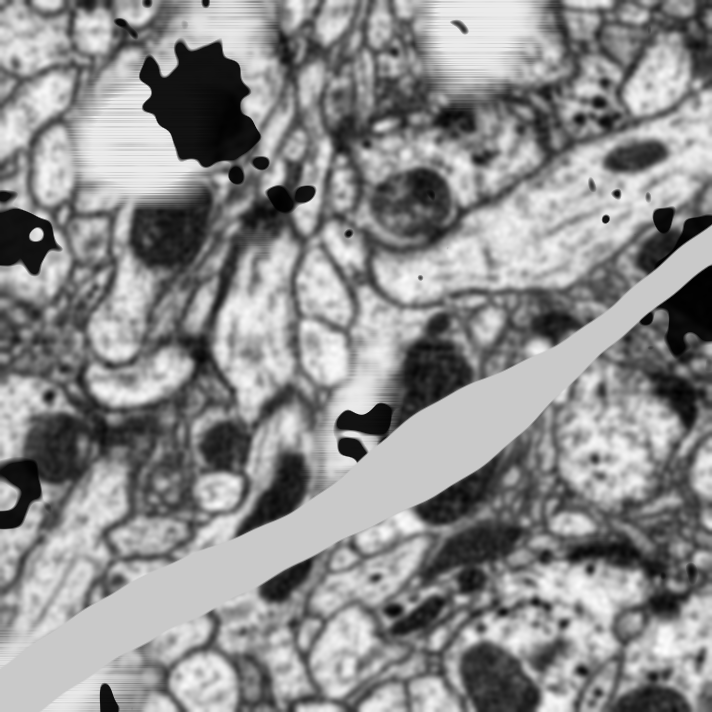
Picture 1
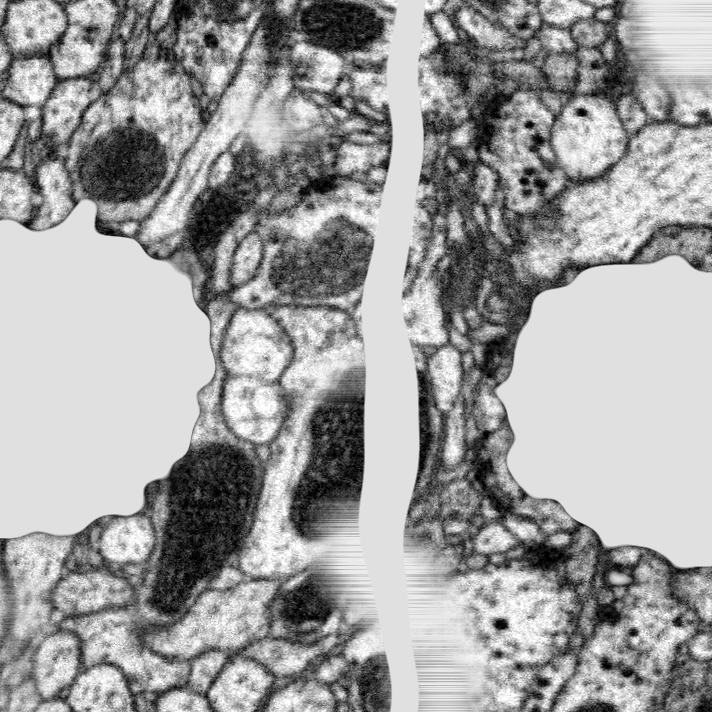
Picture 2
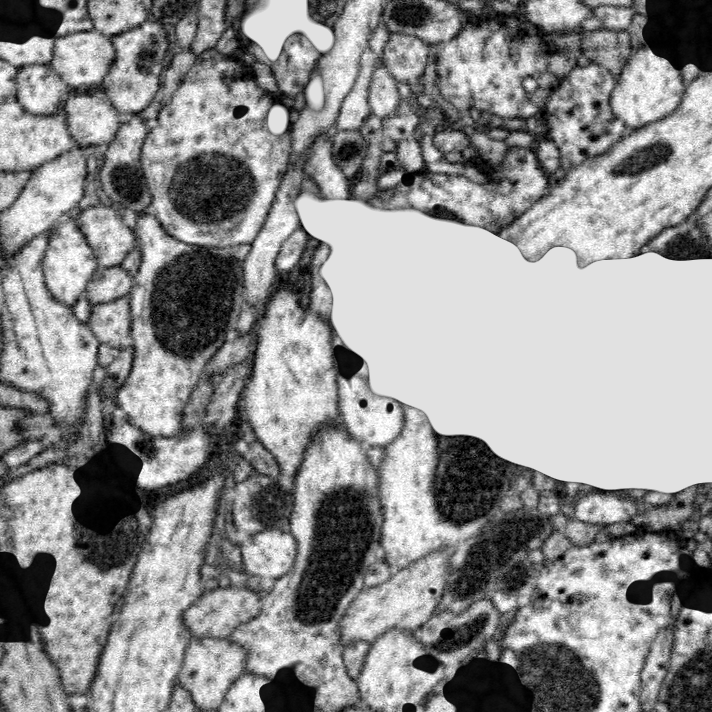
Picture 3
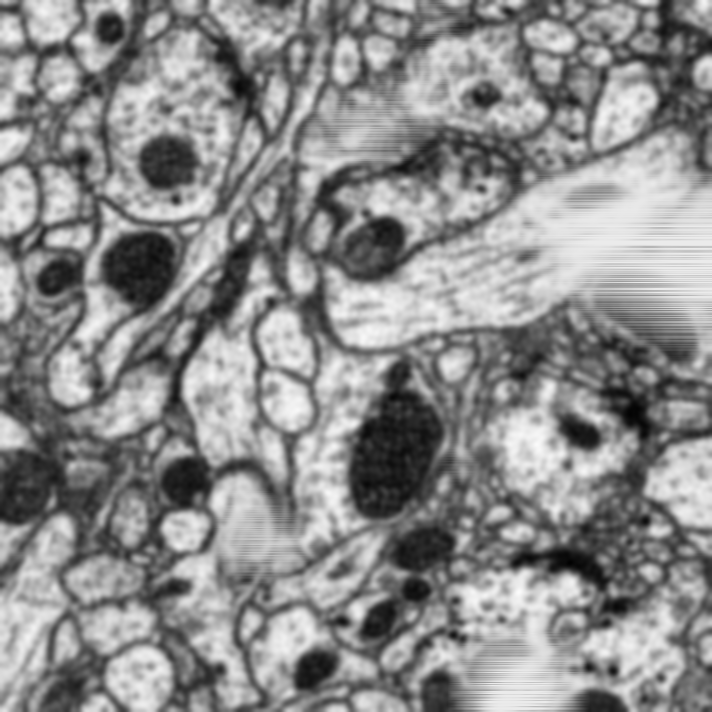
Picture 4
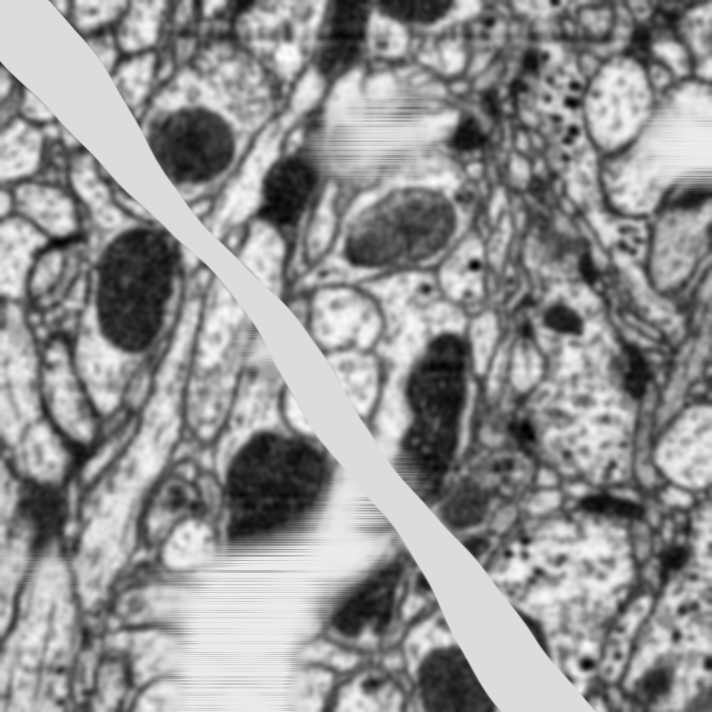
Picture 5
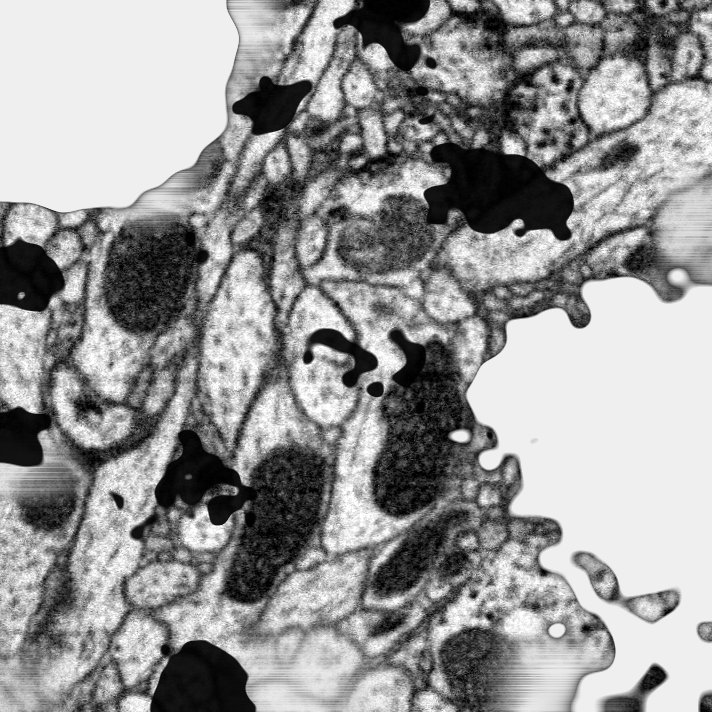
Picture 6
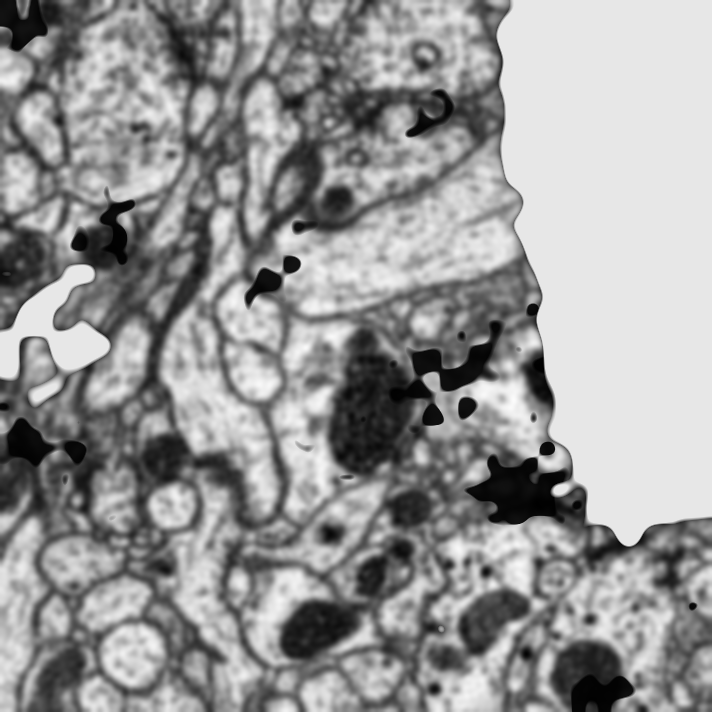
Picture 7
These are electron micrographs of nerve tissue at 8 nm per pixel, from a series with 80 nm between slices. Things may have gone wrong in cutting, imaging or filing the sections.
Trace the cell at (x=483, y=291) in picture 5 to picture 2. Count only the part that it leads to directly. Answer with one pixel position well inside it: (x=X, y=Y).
(x=420, y=317)

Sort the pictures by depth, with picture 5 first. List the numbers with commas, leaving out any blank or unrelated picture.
5, 2, 6, 3, 1, 4, 7

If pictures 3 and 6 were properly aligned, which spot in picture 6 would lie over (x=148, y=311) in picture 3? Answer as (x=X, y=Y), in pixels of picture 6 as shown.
(x=106, y=274)

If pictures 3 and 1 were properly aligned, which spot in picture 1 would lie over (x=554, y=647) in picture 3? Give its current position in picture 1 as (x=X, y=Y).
(x=496, y=645)

